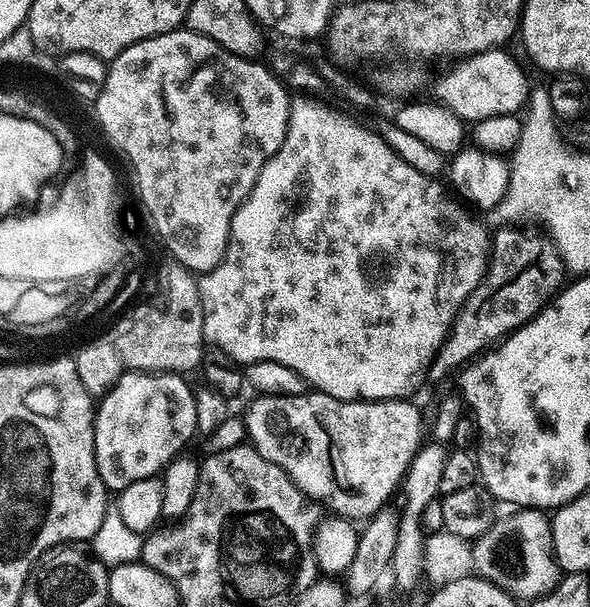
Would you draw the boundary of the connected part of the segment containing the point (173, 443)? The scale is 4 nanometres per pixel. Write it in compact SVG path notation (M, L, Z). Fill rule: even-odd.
M123 371L114 386L97 401L94 413L94 453L96 470L111 493L122 492L126 486L140 479L157 477L173 462L175 456L193 436L196 436L196 392L186 385L187 377L172 372Z

